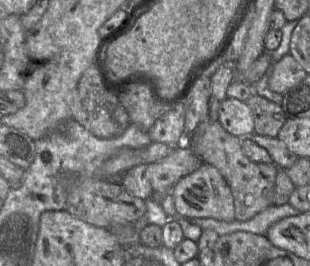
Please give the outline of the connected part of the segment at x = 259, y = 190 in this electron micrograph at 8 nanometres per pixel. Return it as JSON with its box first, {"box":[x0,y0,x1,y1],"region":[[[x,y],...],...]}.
{"box":[185,121,279,220],"region":[[[203,121],[190,136],[186,137],[185,144],[203,163],[214,166],[224,177],[233,195],[236,220],[249,220],[273,205],[275,180],[279,167],[274,163],[251,161],[243,153],[242,138],[227,132],[218,121]]]}

